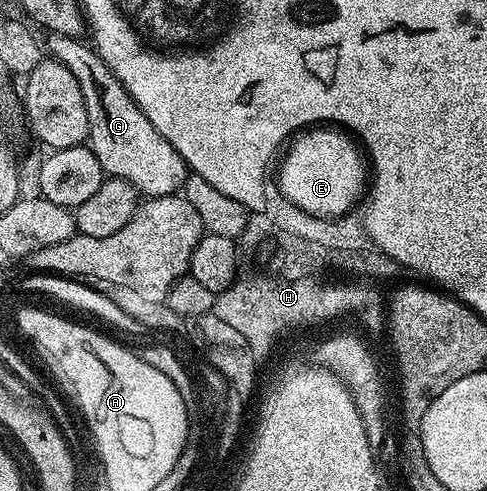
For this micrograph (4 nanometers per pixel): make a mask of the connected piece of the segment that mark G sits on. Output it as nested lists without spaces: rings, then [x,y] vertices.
[[[50,34],[47,39],[44,46],[49,57],[67,66],[72,76],[76,76],[80,84],[80,92],[84,92],[84,108],[88,108],[88,132],[90,133],[88,145],[96,160],[100,160],[103,175],[132,184],[138,189],[139,195],[146,198],[178,194],[183,189],[188,175],[186,161],[180,156],[180,152],[176,152],[176,148],[172,148],[172,144],[168,144],[168,140],[164,140],[164,136],[160,136],[160,132],[156,132],[156,128],[152,128],[152,120],[148,120],[148,116],[140,112],[138,105],[130,99],[128,92],[120,84],[120,80],[116,80],[116,76],[108,69],[106,63],[100,60],[94,47],[83,41],[81,37]]]

